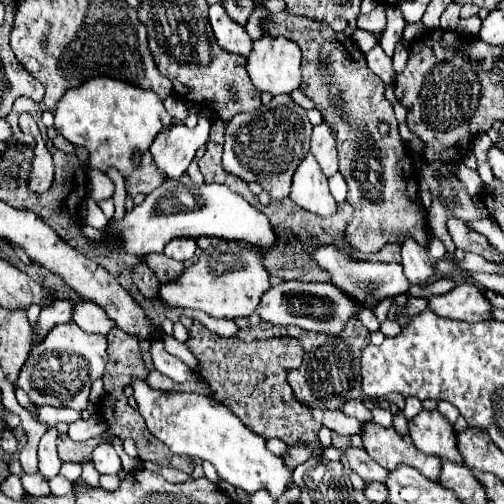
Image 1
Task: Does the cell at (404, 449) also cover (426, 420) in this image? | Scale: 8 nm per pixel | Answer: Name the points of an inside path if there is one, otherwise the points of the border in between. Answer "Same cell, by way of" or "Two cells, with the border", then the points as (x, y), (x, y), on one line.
Two cells, with the border (410, 436), (419, 451), (436, 458), (441, 458), (443, 461)

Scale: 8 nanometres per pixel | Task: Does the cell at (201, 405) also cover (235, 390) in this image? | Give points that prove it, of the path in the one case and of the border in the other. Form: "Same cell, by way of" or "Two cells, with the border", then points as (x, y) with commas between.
Two cells, with the border (212, 397), (217, 403), (222, 403), (225, 407), (231, 409), (235, 415), (239, 416), (239, 419), (243, 420), (247, 427), (250, 427)

